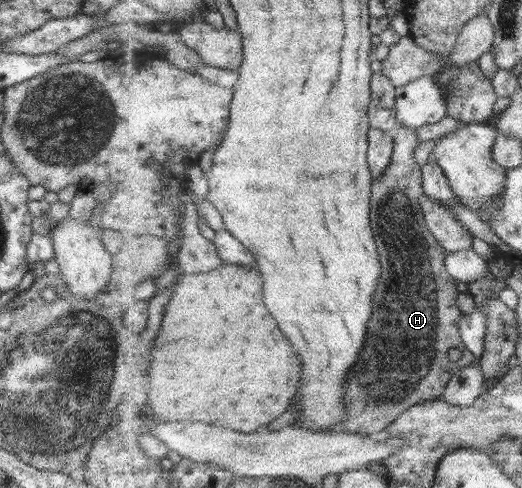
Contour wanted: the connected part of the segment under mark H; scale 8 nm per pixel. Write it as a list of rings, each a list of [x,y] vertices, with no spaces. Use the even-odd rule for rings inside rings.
[[[399,125],[394,135],[394,153],[387,171],[374,180],[371,198],[371,226],[375,241],[378,244],[378,254],[383,267],[381,289],[385,293],[375,295],[375,315],[369,323],[367,345],[361,353],[359,363],[349,370],[346,378],[344,402],[348,416],[346,420],[325,429],[331,433],[360,433],[361,435],[377,434],[387,429],[392,423],[414,404],[441,399],[450,379],[465,367],[472,366],[476,355],[467,349],[463,341],[458,323],[462,318],[457,307],[457,293],[463,291],[461,283],[447,271],[446,255],[449,253],[438,239],[427,228],[426,216],[419,200],[424,194],[422,186],[422,167],[417,163],[415,151],[421,145],[416,134],[417,129]],[[458,349],[462,358],[451,361],[449,351]]]

